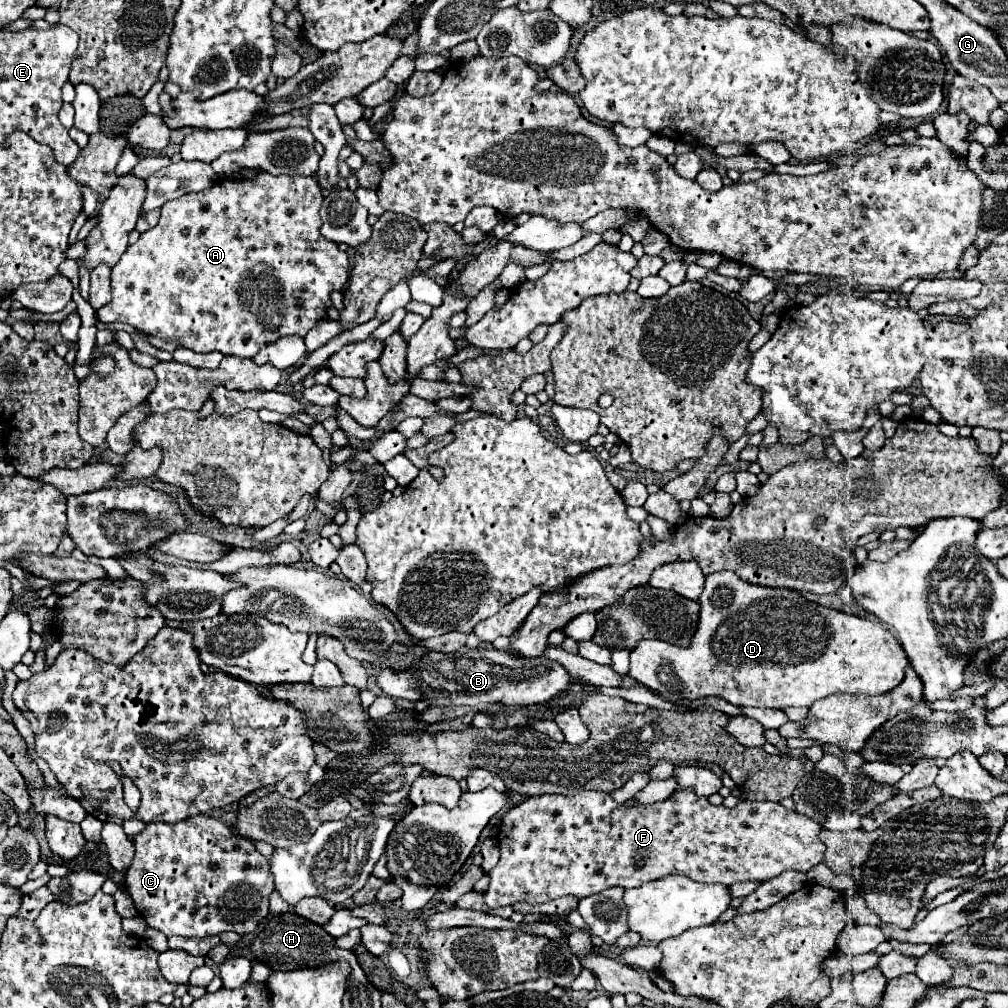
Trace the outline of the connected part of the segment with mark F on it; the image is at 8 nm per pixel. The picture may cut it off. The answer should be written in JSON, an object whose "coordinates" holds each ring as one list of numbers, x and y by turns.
{"coordinates":[[676,789,668,799,658,801,658,803,650,803,650,805,620,805,612,799,612,793,602,793,602,791,586,791,580,795,572,795,572,797,564,797,564,795,540,795,540,797,528,797,524,799,520,805,516,805,514,809,510,809,504,819,502,819,502,827,500,827,500,835,498,835,498,845,500,845,500,861,498,865,488,873,490,875,490,887,486,891,486,905,488,907,504,907,504,905,512,905,516,901,526,901,526,903,546,903,552,899,558,899,562,895,576,895,578,899,588,897,592,893,604,891,608,887,620,885,620,887,638,887,646,881,654,881,660,877,666,877,670,873,680,873,680,875,688,875,690,879,702,881,702,883,724,883,724,885,734,885,738,881,746,881,746,879,756,879,756,881,766,881,770,877,780,875,786,869,800,869,800,871,810,871,814,865,818,865,824,859,824,851,826,845,818,839,818,833,822,831,822,827,818,827,818,823,814,823,812,819,808,819,806,815,798,813,798,811,788,811,786,807,782,807,780,803,770,803,770,801,738,801,736,807,728,809,724,805,712,805,708,799,698,799,698,795,694,795,694,791,682,791]]}

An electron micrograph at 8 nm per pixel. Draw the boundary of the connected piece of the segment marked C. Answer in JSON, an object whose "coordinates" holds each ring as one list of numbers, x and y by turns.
{"coordinates":[[208,815,188,817,178,823,148,823,134,835,134,861,124,873,124,887,146,923,166,937,208,937,224,931,250,933,268,915,268,897,274,891,270,863,258,853,254,843,240,837,232,827]]}

